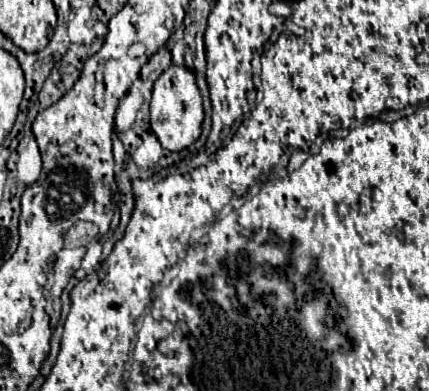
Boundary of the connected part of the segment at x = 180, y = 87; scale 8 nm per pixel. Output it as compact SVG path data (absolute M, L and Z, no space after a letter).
M168 67L156 81L150 99L150 127L164 149L180 151L192 145L202 131L202 97L196 87L194 75L186 67Z

